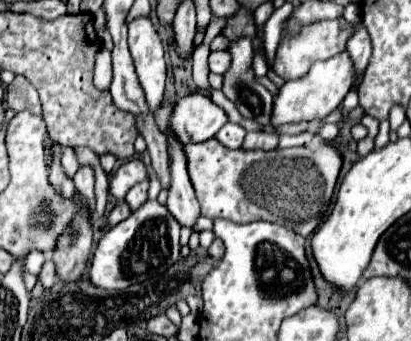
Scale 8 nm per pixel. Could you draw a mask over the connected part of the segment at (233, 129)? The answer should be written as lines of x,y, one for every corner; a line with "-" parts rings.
228,121
228,123
216,133
216,139
218,139
224,147
228,147
228,149
238,149
238,147
242,145
242,141
244,141
244,135
246,135
246,129
244,129
244,127

